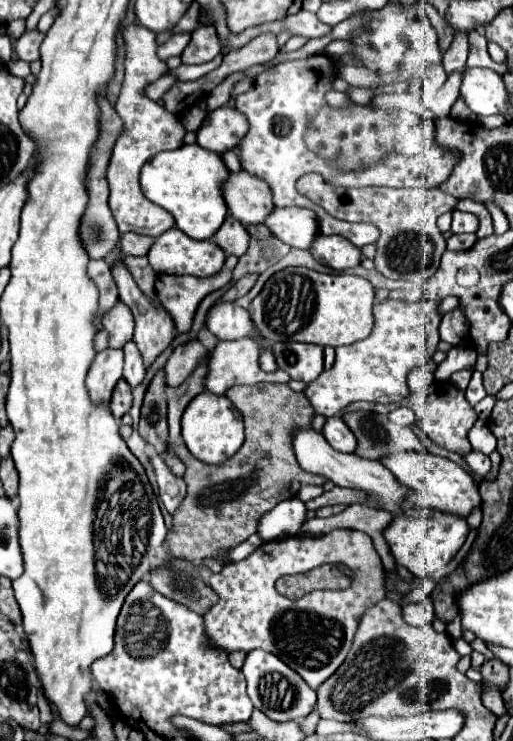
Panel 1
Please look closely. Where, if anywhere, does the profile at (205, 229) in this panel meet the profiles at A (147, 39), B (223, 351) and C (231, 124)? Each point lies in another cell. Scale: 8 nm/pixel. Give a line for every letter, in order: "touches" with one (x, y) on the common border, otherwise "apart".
A: touches (143, 191)
B: apart
C: touches (208, 148)

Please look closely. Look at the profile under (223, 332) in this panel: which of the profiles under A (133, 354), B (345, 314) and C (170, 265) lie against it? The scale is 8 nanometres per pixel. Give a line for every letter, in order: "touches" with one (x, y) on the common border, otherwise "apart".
A: apart
B: touches (254, 324)
C: apart

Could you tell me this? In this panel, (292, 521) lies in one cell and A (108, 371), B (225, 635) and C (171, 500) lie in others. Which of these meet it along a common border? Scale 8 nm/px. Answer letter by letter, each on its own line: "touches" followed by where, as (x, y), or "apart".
A: apart
B: touches (278, 538)
C: apart

